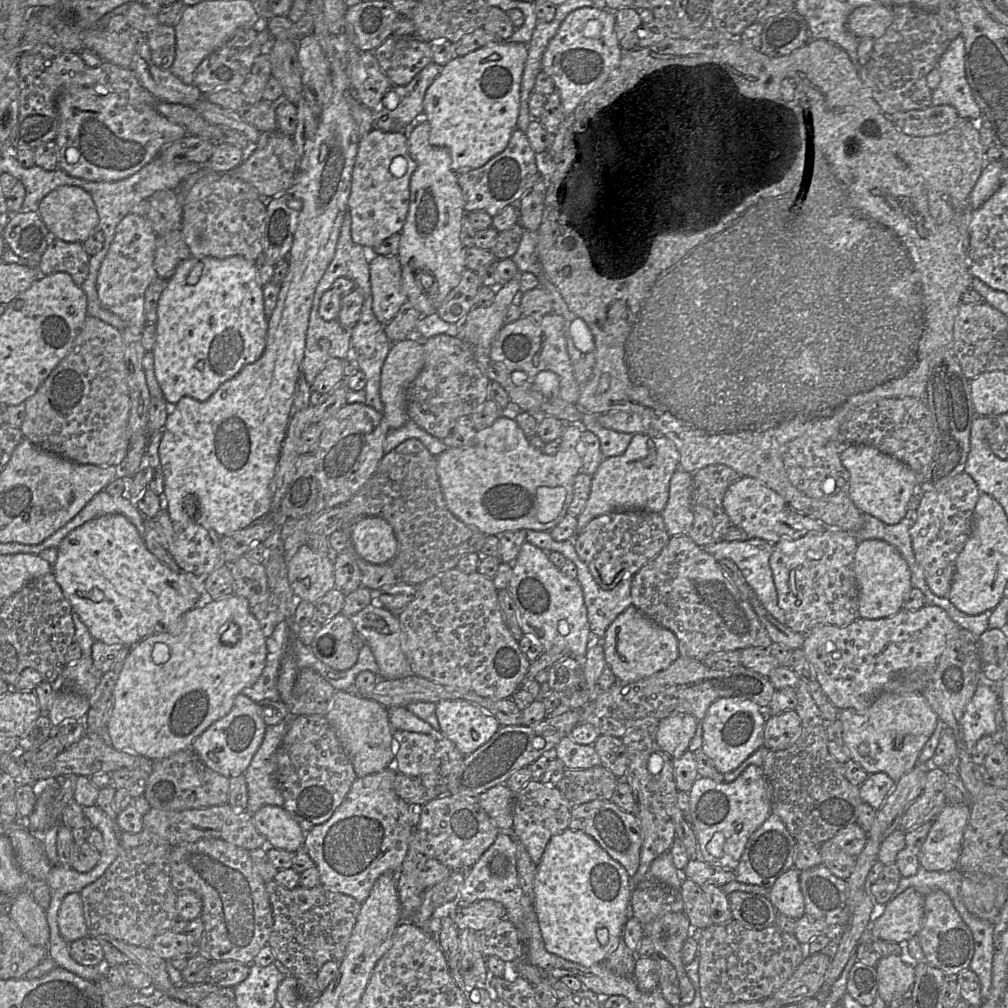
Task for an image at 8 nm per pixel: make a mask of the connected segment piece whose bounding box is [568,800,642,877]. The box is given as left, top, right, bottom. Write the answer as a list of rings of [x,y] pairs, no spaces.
[[[593,800],[572,808],[568,828],[581,830],[591,836],[611,858],[625,868],[630,877],[635,875],[640,862],[642,832],[633,813],[623,811],[611,800]]]

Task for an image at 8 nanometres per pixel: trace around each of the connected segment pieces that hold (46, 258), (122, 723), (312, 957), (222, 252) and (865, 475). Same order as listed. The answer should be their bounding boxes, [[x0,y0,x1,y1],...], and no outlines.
[[38,239,89,286],[101,594,267,760],[265,879,361,975],[180,173,266,262],[840,444,917,524]]

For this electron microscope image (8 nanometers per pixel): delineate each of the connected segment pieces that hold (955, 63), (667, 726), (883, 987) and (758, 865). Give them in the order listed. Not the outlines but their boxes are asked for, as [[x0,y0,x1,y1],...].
[[931,35,982,123],[655,713,698,759],[876,956,915,1005],[734,813,796,889]]

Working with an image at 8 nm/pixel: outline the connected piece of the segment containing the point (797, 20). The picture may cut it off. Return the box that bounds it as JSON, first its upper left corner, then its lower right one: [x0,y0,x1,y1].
[760,11,810,58]

